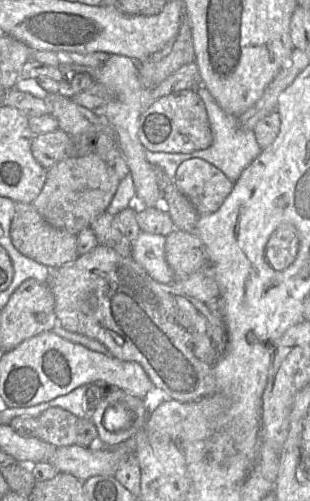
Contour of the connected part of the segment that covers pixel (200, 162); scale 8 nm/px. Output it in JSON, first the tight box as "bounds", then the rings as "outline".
{"bounds":[174,158,234,216],"outline":[[[200,158],[188,159],[178,166],[174,184],[190,200],[199,216],[217,211],[234,188],[234,182],[220,169]]]}

